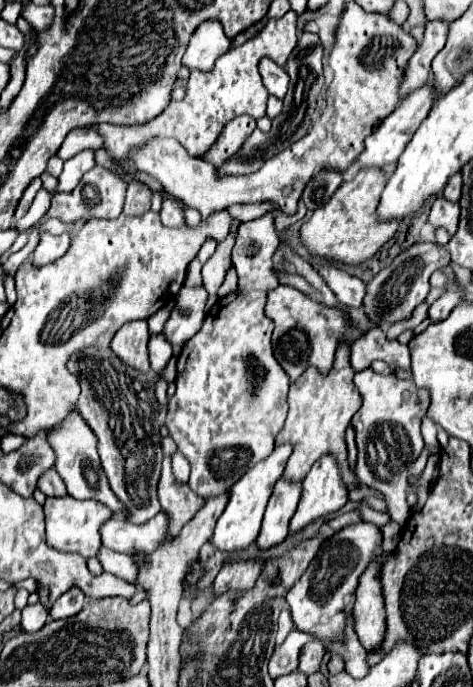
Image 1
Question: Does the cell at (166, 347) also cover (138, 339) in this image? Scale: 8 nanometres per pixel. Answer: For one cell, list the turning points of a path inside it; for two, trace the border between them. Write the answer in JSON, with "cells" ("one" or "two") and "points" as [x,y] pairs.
{"cells":"two","points":[[151,335],[148,344],[151,372]]}

